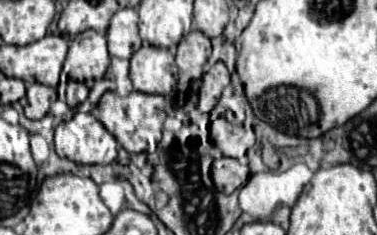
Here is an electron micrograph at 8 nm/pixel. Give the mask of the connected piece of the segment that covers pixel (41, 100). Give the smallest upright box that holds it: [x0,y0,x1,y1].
[24,83,56,119]

